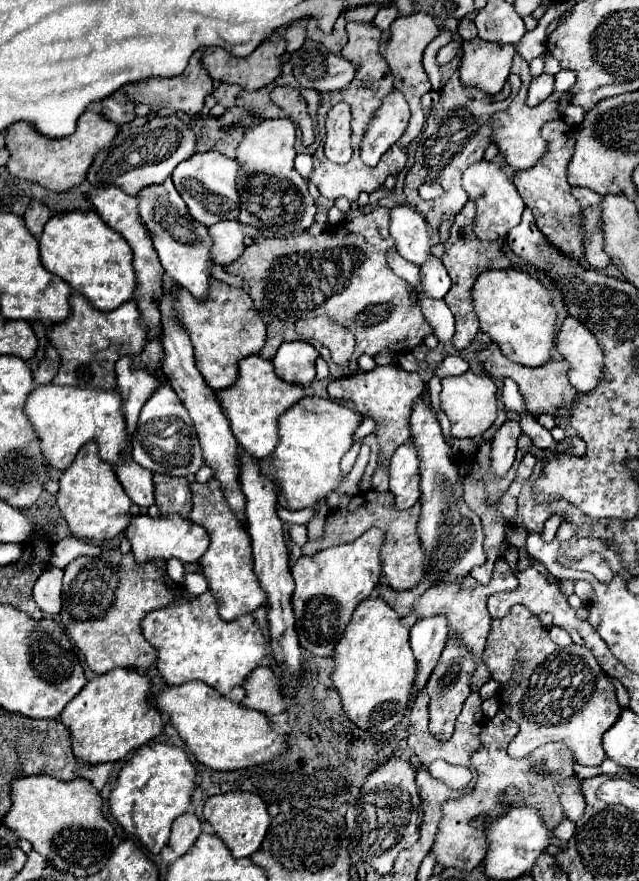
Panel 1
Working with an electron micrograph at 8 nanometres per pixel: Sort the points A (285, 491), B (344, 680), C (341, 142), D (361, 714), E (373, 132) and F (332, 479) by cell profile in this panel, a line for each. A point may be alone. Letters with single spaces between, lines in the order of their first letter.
A F
B D
C
E

